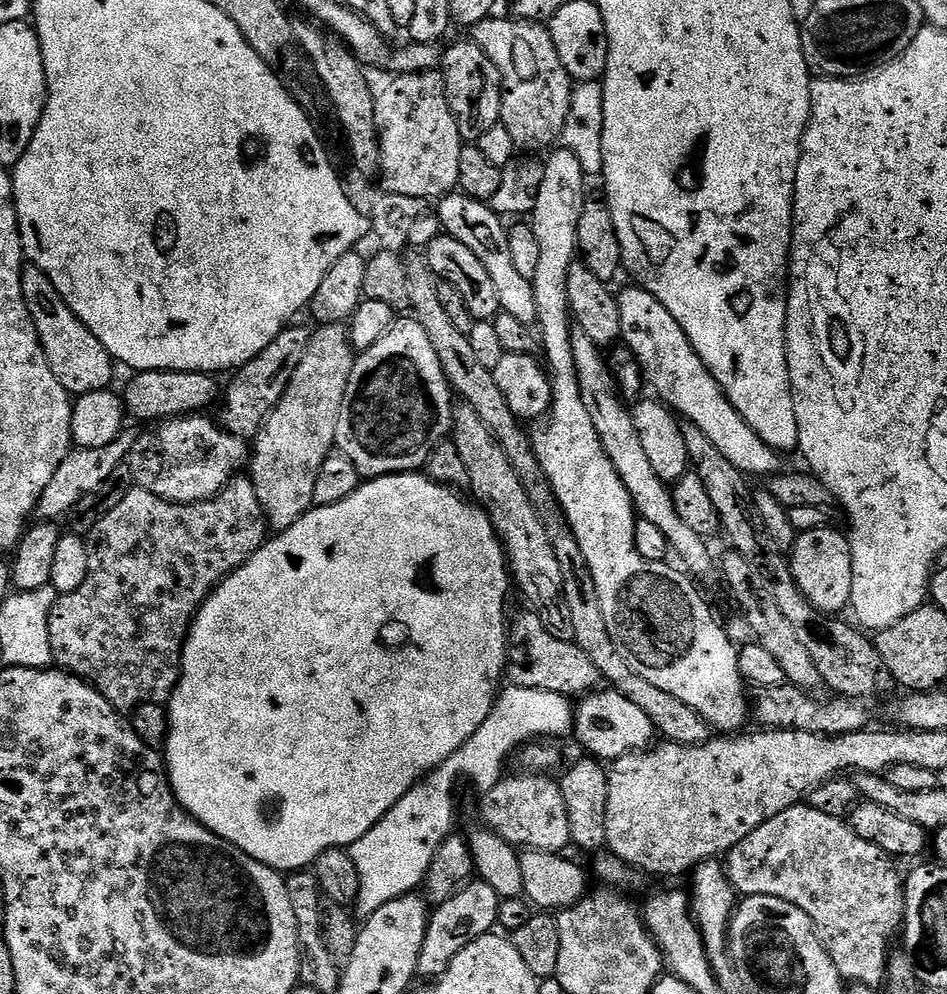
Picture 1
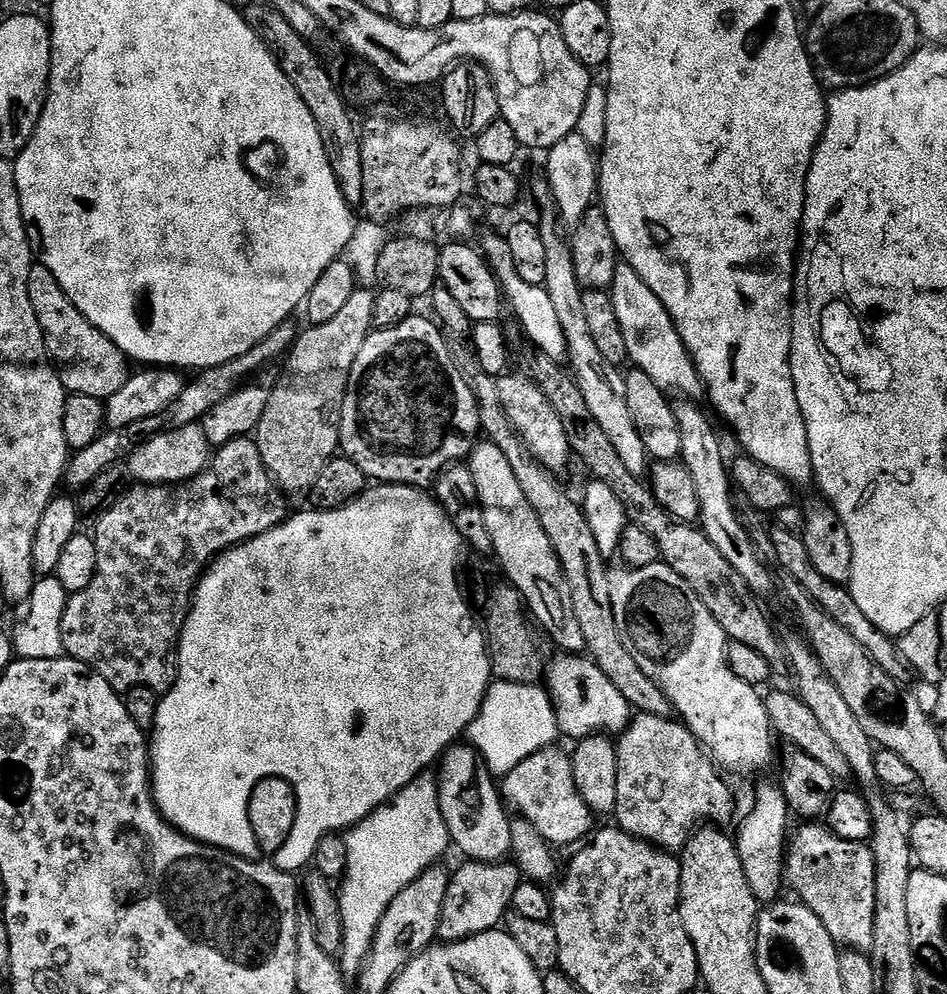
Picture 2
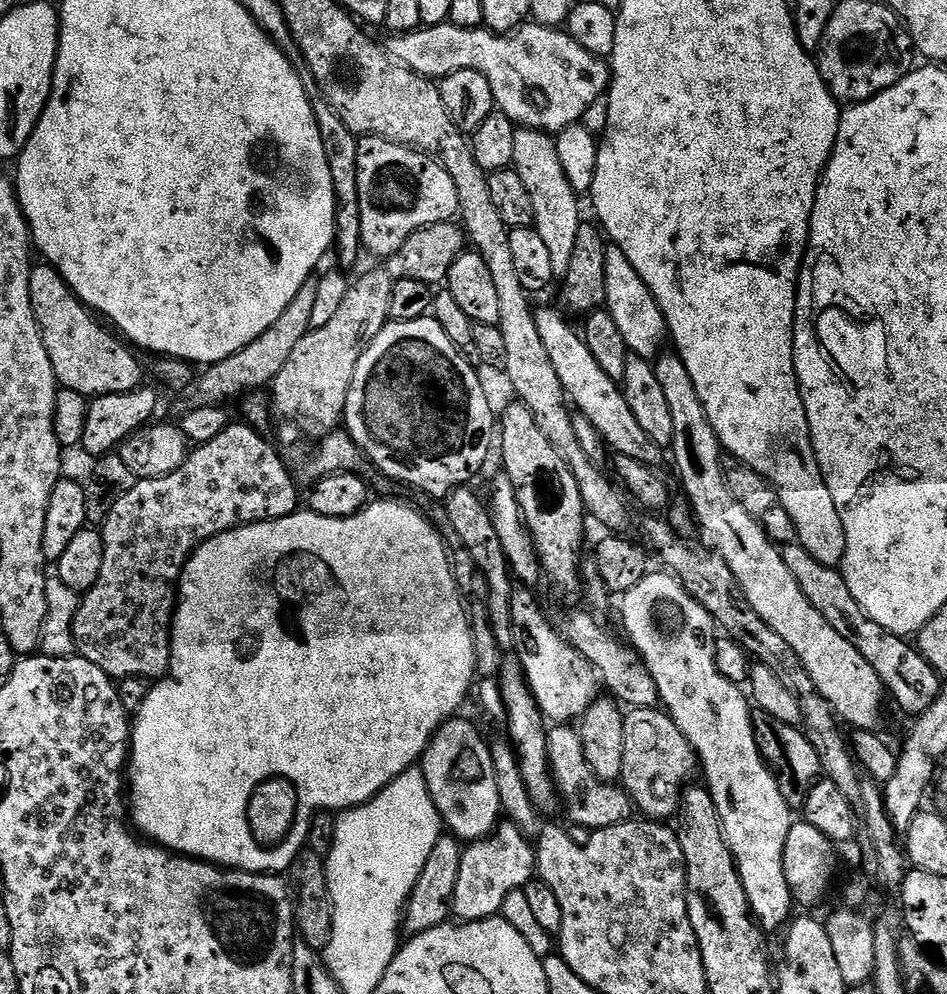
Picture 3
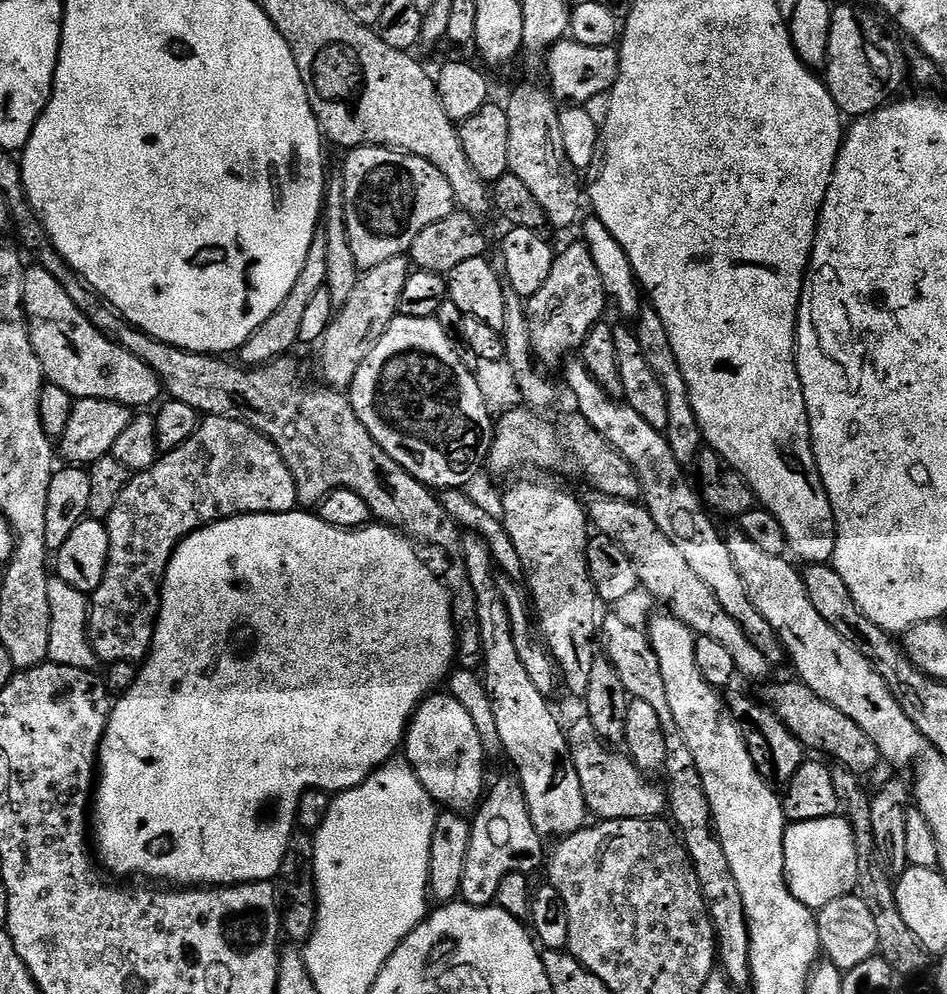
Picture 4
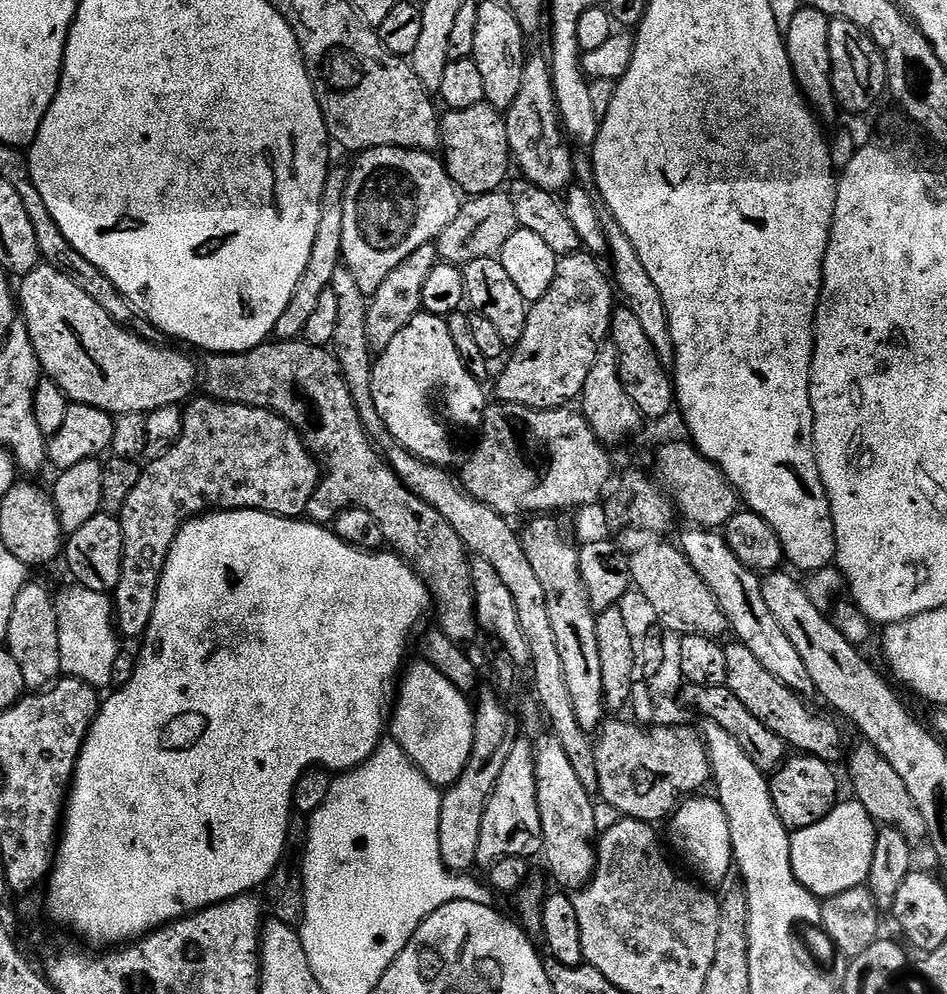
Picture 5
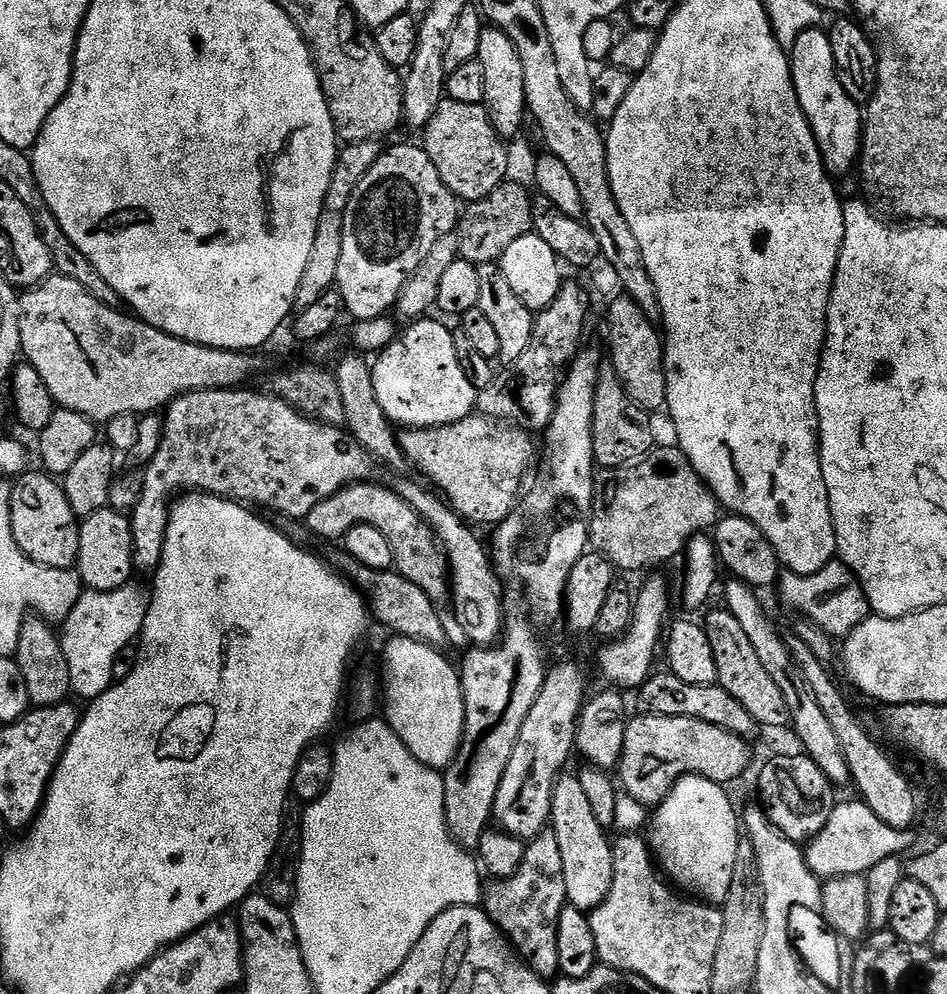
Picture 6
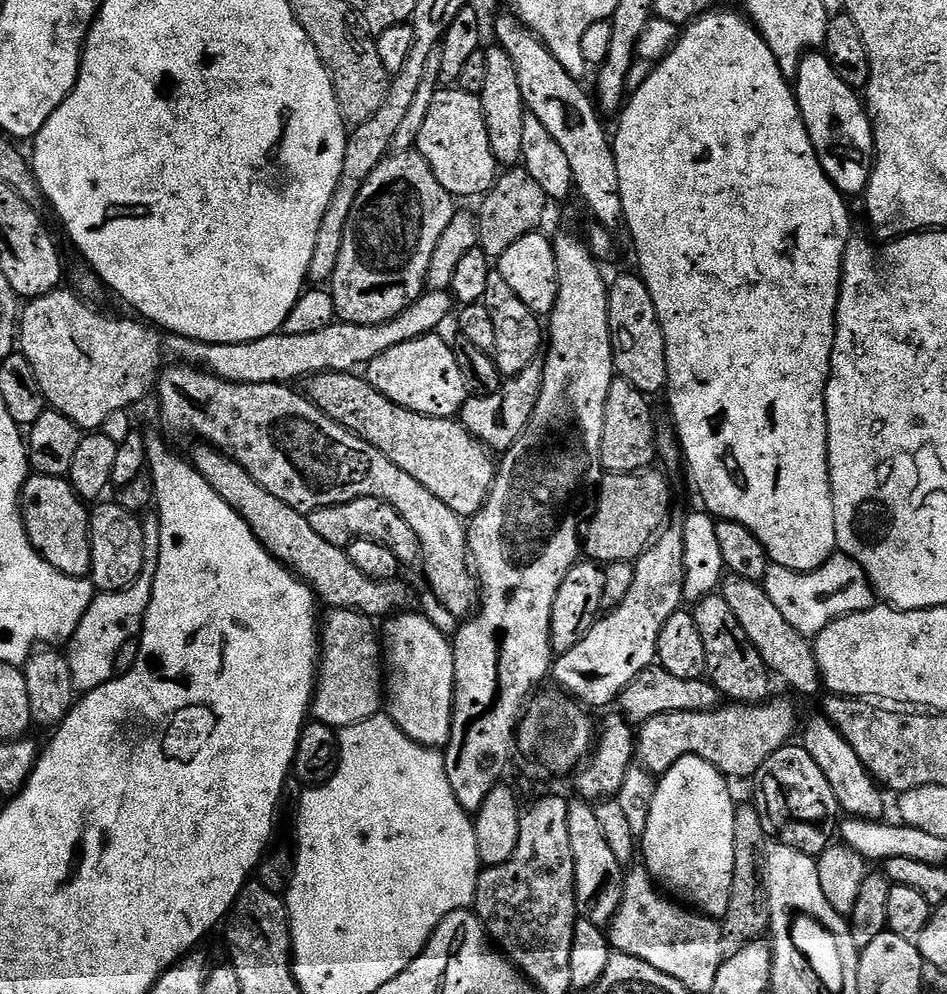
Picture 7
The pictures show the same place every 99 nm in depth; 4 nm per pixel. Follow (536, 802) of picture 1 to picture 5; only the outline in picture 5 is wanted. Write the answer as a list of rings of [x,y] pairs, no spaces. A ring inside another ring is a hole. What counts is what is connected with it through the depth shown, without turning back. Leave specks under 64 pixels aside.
[[[624,718],[609,719],[594,736],[593,752],[597,760],[599,799],[614,807],[621,817],[630,820],[667,821],[674,811],[672,799],[675,796],[691,797],[703,789],[700,787],[704,783],[712,780],[712,764],[708,760],[704,737],[697,729],[695,732],[692,728],[647,728],[627,719],[620,719]]]

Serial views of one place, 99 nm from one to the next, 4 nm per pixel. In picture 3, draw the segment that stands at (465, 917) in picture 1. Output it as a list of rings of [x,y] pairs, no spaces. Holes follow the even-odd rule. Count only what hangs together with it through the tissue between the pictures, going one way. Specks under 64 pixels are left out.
[[[501,822],[496,829],[484,840],[471,841],[464,848],[462,854],[462,866],[458,870],[458,886],[454,886],[454,898],[452,899],[452,916],[457,921],[489,920],[491,916],[499,916],[502,910],[502,902],[506,902],[509,894],[514,890],[524,889],[537,875],[536,849],[533,841],[524,835],[523,830],[511,822]]]

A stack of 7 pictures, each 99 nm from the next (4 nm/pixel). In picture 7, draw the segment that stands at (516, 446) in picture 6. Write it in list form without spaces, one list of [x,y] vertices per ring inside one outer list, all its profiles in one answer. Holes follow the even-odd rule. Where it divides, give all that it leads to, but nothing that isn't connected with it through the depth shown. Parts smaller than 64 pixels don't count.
[[[320,372],[317,376],[307,377],[307,384],[306,395],[315,408],[322,410],[322,414],[338,422],[358,438],[370,442],[370,446],[374,446],[382,454],[386,454],[386,458],[390,458],[394,466],[406,470],[410,478],[422,482],[422,486],[426,486],[426,490],[430,490],[434,498],[446,502],[446,506],[450,506],[454,514],[458,514],[461,518],[471,518],[475,516],[477,510],[484,507],[496,477],[498,464],[489,448],[481,440],[473,438],[459,419],[447,416],[423,416],[414,410],[406,410],[390,402],[390,398],[386,398],[373,384],[368,383],[363,375],[356,372]]]

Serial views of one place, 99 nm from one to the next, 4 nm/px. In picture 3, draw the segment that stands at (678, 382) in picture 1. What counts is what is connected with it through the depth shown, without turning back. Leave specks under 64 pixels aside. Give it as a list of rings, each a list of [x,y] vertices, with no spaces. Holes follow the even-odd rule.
[[[609,243],[606,247],[606,298],[604,302],[606,310],[618,325],[622,338],[626,338],[629,353],[655,361],[665,347],[668,336],[664,315],[654,294],[650,294],[646,282],[642,282],[638,270],[630,266],[630,258],[626,258],[626,254],[622,254],[620,247],[613,243]]]

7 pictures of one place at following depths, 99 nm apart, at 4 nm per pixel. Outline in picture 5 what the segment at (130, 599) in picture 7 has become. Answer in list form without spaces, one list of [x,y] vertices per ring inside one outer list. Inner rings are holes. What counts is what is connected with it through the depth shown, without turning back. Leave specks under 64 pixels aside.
[[[71,586],[55,601],[58,614],[58,651],[62,654],[62,673],[81,680],[97,690],[113,687],[114,658],[122,650],[122,640],[114,623],[114,604],[100,594],[90,595],[79,586]]]

